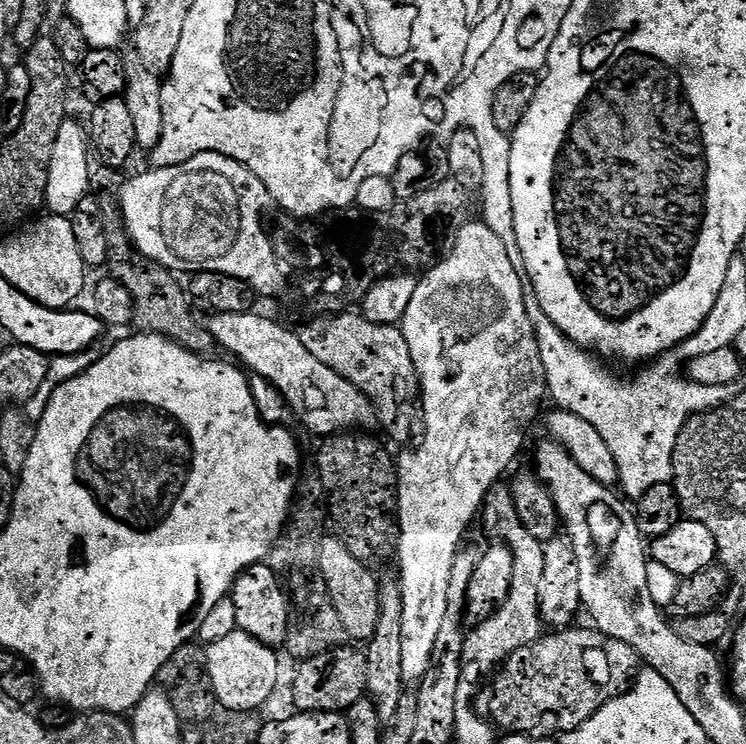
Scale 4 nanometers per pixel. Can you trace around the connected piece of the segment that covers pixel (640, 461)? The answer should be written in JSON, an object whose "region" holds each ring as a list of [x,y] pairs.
{"region":[[[571,345],[569,349],[570,352],[562,352],[558,357],[550,354],[544,359],[549,397],[554,398],[559,409],[586,420],[598,430],[613,453],[620,485],[622,484],[625,492],[632,496],[631,499],[639,499],[650,486],[669,483],[674,478],[673,452],[681,430],[690,417],[719,408],[725,399],[725,391],[719,386],[695,384],[686,378],[666,378],[662,382],[644,380],[640,386],[626,386],[622,379],[609,372],[602,364],[603,361],[596,359],[585,349],[580,349],[576,345]]]}

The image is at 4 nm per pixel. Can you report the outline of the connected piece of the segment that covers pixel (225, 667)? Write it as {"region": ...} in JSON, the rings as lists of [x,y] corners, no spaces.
{"region":[[[239,630],[219,638],[206,648],[206,666],[210,674],[212,692],[221,709],[229,708],[238,714],[252,714],[259,710],[271,694],[278,681],[278,668],[282,663],[277,649],[268,648],[258,638]]]}

